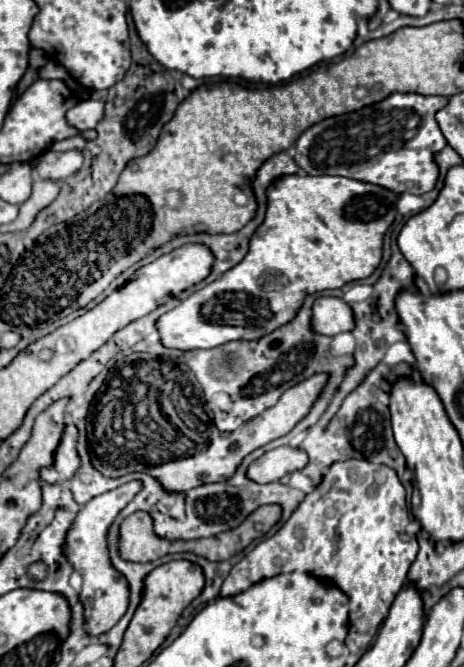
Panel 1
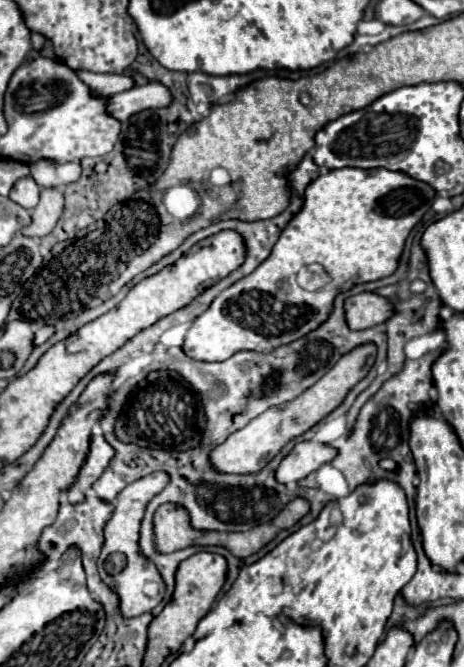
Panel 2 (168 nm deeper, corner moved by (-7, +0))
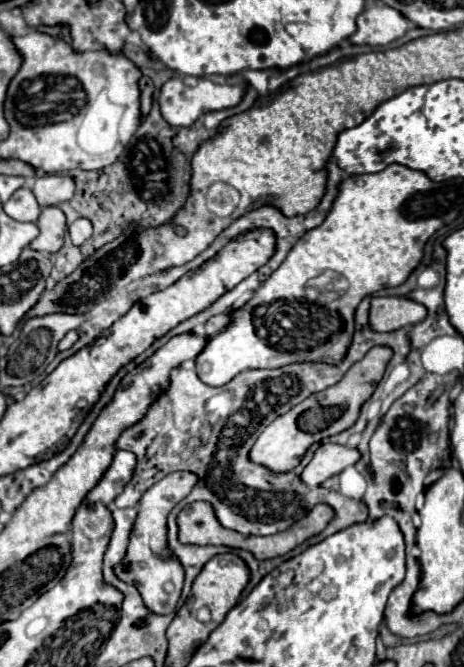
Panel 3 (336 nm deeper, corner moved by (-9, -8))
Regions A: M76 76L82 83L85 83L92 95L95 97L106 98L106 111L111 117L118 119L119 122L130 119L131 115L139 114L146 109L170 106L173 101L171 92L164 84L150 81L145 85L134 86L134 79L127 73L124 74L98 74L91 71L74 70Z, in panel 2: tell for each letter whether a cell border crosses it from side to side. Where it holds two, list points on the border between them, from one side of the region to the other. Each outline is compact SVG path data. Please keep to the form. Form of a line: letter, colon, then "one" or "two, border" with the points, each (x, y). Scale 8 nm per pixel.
A: two, border (134, 86), (119, 92), (105, 97)

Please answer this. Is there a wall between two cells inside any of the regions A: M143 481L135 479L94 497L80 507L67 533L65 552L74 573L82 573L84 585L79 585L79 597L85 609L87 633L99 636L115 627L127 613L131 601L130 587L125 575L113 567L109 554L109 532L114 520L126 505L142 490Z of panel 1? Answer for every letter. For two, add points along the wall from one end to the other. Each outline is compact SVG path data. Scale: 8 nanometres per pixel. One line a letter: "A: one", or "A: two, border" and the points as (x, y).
A: one

